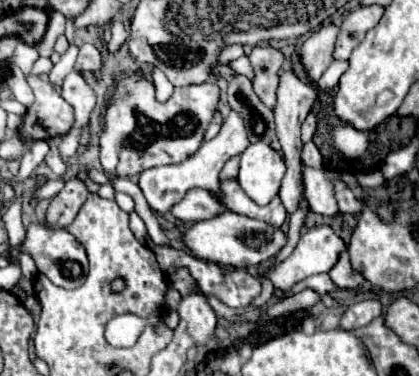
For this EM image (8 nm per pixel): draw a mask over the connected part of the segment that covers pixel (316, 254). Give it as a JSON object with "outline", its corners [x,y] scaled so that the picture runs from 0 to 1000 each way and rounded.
{"outline":[[[766,596],[766,601],[737,606],[728,622],[718,622],[718,638],[704,654],[699,676],[685,691],[675,691],[661,713],[652,713],[647,723],[637,723],[637,734],[647,739],[647,750],[656,755],[656,766],[685,777],[704,750],[718,750],[718,745],[728,745],[737,734],[752,734],[752,729],[766,729],[766,723],[785,723],[804,702],[809,681],[823,665],[828,665],[823,638],[809,622],[800,622],[785,596]]]}

